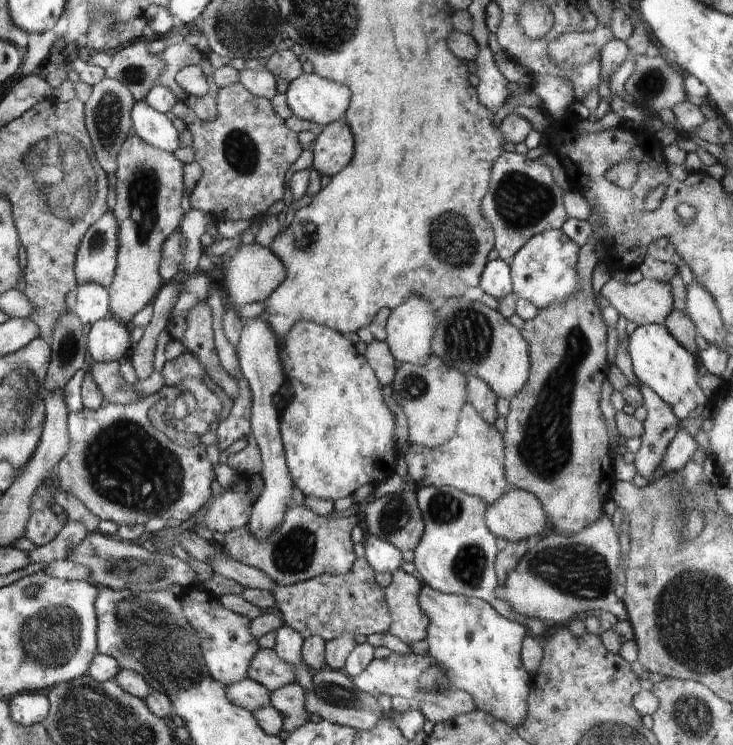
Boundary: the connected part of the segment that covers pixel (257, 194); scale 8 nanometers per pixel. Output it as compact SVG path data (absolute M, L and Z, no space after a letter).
M240 82L231 84L228 87L219 87L219 93L217 96L217 105L216 105L217 113L214 118L202 120L196 116L196 113L183 102L177 101L177 103L172 107L172 114L174 114L175 118L180 118L186 123L187 130L189 130L192 134L192 147L195 148L195 161L202 167L202 176L201 179L198 180L198 184L194 187L194 190L191 192L189 196L190 207L194 207L195 209L200 209L204 213L208 213L211 215L215 215L218 220L227 221L229 219L232 220L240 220L240 219L252 219L258 217L265 212L268 211L268 208L272 206L275 202L279 200L283 200L284 196L284 176L286 176L286 172L288 172L288 168L298 160L300 153L303 150L303 146L300 144L299 136L297 132L290 130L285 123L284 119L281 119L272 108L271 100L268 100L264 97L257 97L253 95L251 92L248 92L244 85Z

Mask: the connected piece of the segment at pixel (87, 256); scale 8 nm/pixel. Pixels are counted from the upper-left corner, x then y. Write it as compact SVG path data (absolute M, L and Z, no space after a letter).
M108 210L82 237L74 263L77 286L96 283L107 290L115 275L118 247L118 225L113 211Z

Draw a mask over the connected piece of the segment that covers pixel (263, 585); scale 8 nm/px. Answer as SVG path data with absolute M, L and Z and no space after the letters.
M219 556L210 564L214 573L224 575L226 578L235 580L243 588L260 589L272 593L273 582L265 572L257 568L238 562L232 557Z

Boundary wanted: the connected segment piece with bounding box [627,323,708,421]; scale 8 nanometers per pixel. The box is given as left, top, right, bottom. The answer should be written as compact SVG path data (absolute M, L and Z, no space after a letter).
M656 323L638 325L627 338L634 374L637 380L652 388L667 402L679 421L683 421L696 406L706 404L708 399L698 385L699 375L696 371L696 358L686 350L664 326Z

